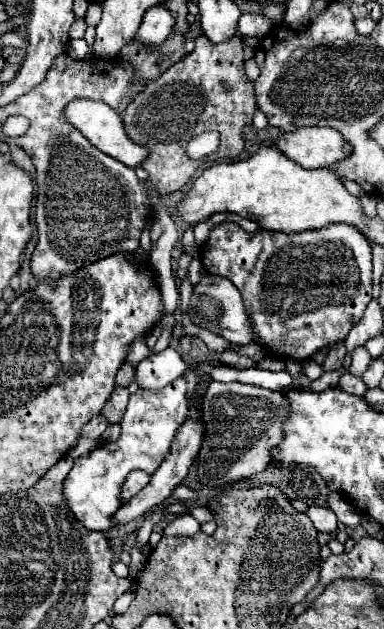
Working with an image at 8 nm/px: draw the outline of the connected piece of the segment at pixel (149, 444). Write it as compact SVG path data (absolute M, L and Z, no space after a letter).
M178 377L160 391L138 389L130 395L124 419L122 435L116 443L100 445L90 457L80 457L74 461L72 471L64 481L64 497L76 519L86 525L90 531L108 531L114 527L114 511L124 505L120 491L126 475L134 469L154 473L174 441L178 427L188 417L188 395L186 395L186 377Z

